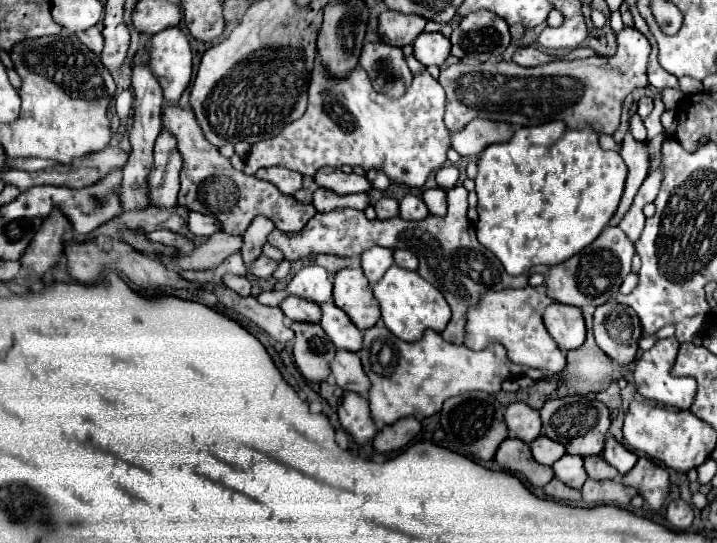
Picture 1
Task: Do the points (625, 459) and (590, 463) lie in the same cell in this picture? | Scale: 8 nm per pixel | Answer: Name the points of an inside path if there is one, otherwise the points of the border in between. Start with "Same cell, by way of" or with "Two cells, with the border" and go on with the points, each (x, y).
Two cells, with the border (602, 455), (602, 457), (611, 466), (614, 466), (618, 470), (618, 478)

